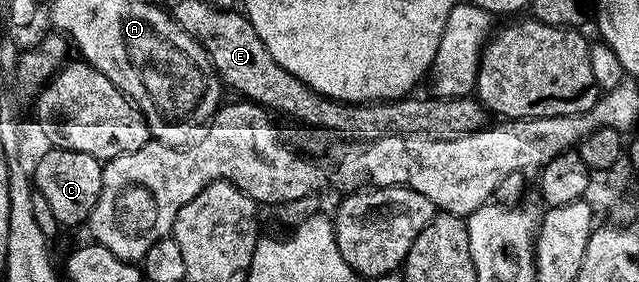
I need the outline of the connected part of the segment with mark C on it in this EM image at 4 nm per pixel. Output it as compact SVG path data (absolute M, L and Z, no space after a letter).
M48 148L37 160L36 170L34 166L30 177L35 193L41 194L50 203L50 208L54 211L54 220L58 220L61 227L83 227L94 212L94 204L98 204L98 196L102 192L103 171L101 159L86 152Z

